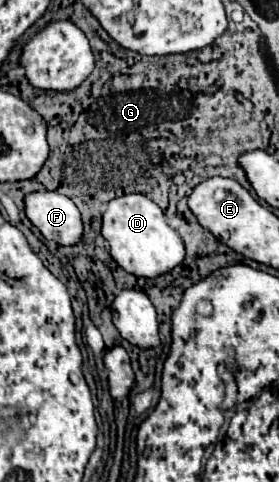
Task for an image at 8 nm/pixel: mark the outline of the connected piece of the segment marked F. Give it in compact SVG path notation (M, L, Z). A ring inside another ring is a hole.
M39 190L25 196L25 216L47 238L61 246L73 246L83 234L77 206L59 192Z

